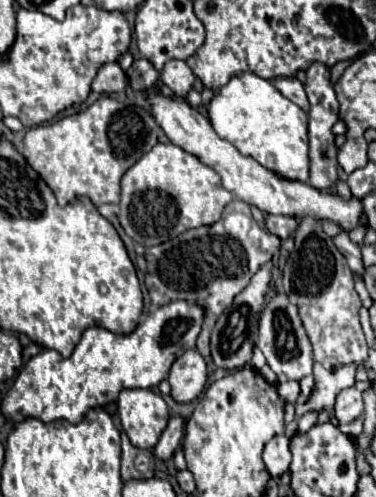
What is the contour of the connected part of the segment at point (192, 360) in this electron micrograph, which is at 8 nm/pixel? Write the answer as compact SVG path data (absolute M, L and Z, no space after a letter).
M187 350L173 362L167 380L171 384L171 396L175 402L193 402L205 390L207 382L203 356L197 350Z

